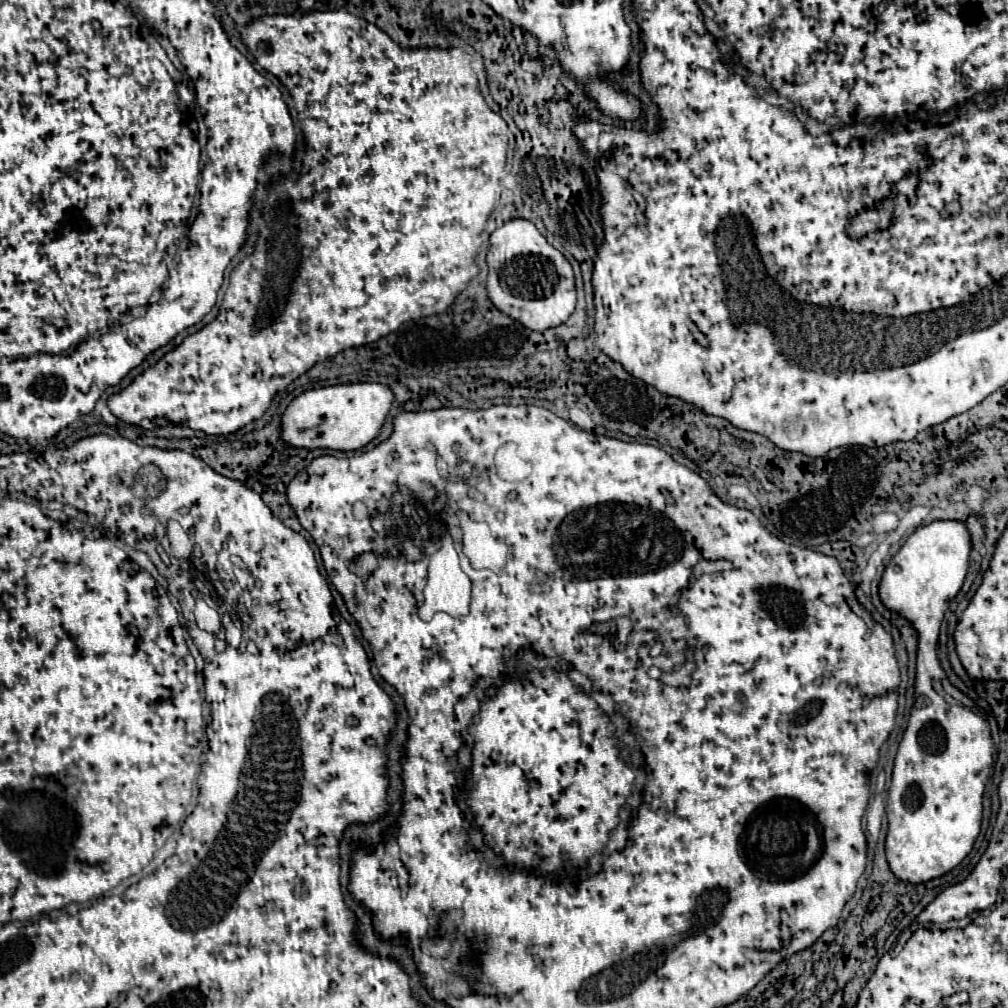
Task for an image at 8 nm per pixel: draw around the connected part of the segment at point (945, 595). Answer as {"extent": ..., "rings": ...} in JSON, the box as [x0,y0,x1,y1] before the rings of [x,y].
{"extent":[881,521,993,885],"rings":[[[933,521],[917,527],[915,533],[905,541],[899,553],[887,563],[881,583],[881,603],[907,619],[917,631],[917,675],[915,675],[915,709],[911,711],[907,729],[899,743],[899,751],[893,767],[893,781],[887,797],[887,819],[889,831],[885,839],[885,857],[893,875],[901,881],[919,885],[937,879],[955,869],[973,849],[973,843],[981,829],[983,817],[983,791],[993,763],[993,741],[991,731],[983,715],[975,711],[973,701],[955,689],[937,659],[937,637],[949,599],[953,599],[967,575],[971,539],[963,523],[959,521]]]}

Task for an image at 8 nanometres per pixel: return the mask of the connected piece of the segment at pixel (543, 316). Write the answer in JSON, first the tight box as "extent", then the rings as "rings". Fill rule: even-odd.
{"extent":[487,219,575,331],"rings":[[[511,219],[489,237],[487,295],[507,317],[527,329],[545,331],[569,319],[575,309],[575,277],[569,261],[537,231],[531,221]]]}

